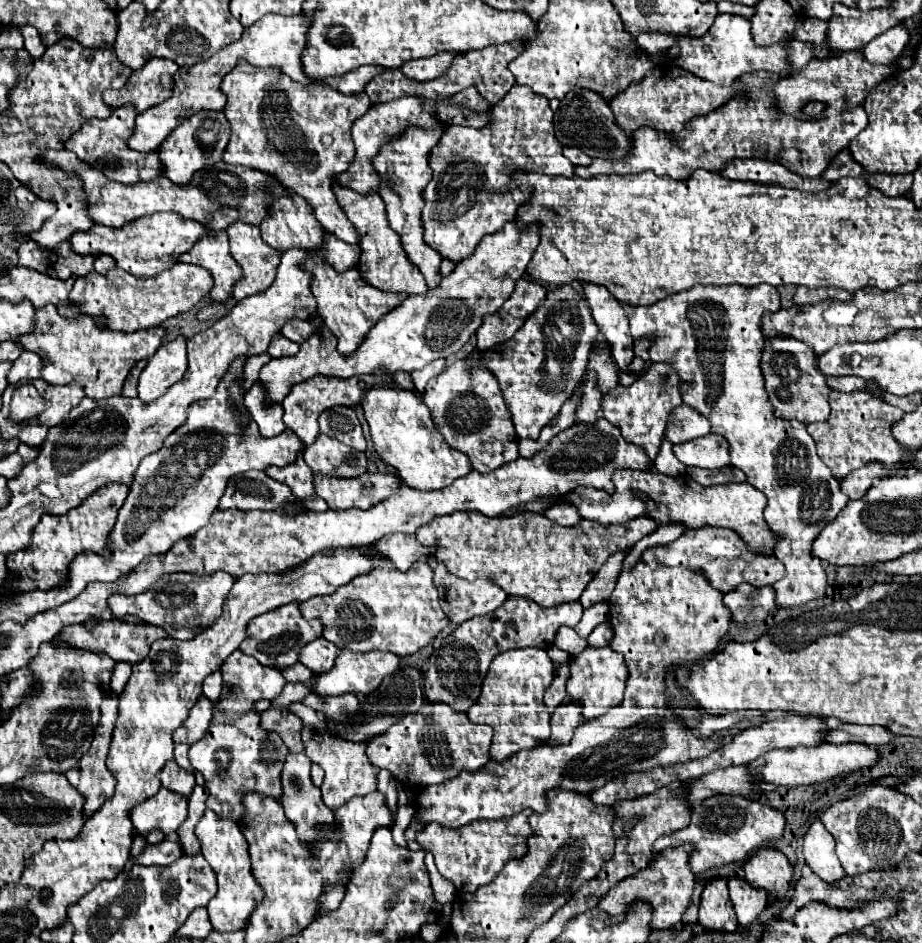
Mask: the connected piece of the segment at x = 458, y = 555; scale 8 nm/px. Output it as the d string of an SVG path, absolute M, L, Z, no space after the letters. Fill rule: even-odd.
M643 493L639 495L647 503L647 513L625 525L601 527L599 523L581 519L579 525L561 527L545 515L534 513L485 517L477 511L455 511L453 515L437 517L421 527L421 531L417 531L417 541L421 545L439 547L435 557L457 577L469 581L489 577L503 587L507 595L527 597L541 607L557 607L567 601L577 601L611 555L633 547L639 539L657 529L657 521L649 515L655 503ZM597 527L601 527L601 533Z

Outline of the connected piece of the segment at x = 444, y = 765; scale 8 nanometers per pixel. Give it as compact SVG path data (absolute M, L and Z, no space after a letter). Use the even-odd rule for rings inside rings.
M427 701L417 713L403 715L395 725L391 725L385 733L373 737L367 747L367 757L373 765L385 767L391 771L391 775L401 781L403 785L433 785L443 783L447 779L453 779L459 771L477 771L489 761L489 745L491 745L493 731L489 725L473 725L465 713L455 711L447 703L433 703Z

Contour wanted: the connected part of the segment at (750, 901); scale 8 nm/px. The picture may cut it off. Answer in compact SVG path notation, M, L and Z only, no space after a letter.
M743 877L729 879L729 893L731 893L731 901L741 927L751 927L769 903L769 897L765 897L765 891L757 891L749 887L749 883L745 883Z

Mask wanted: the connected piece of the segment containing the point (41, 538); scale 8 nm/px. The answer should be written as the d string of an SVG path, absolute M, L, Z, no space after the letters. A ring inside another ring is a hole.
M109 483L109 487L103 487L101 491L97 491L97 495L91 495L89 499L83 499L79 507L71 509L65 515L43 515L33 529L31 545L25 551L7 555L9 579L5 589L27 593L35 589L65 587L69 581L69 563L87 549L109 559L113 555L111 547L107 545L109 533L115 525L117 511L121 509L127 493L129 487L121 483Z

